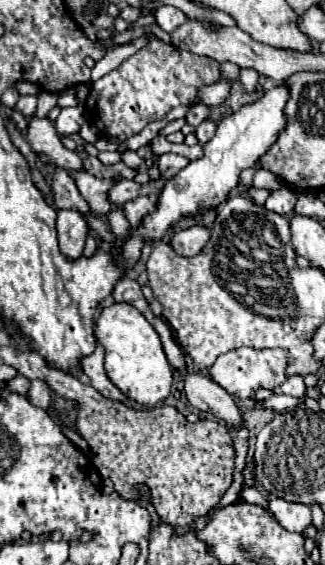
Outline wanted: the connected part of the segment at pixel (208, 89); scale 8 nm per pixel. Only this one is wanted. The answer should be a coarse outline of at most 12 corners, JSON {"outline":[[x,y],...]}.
{"outline":[[226,79],[200,89],[200,103],[224,103],[232,81]]}

